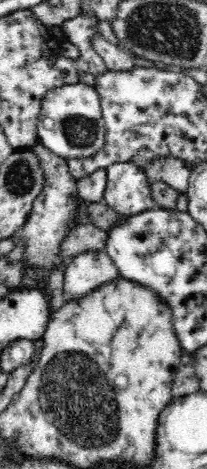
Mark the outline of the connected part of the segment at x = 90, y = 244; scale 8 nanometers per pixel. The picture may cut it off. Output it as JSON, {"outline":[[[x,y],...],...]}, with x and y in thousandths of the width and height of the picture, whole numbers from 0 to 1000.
{"outline":[[[425,473],[348,482],[309,512],[290,516],[285,550],[329,554],[435,533],[502,531],[512,493]]]}

